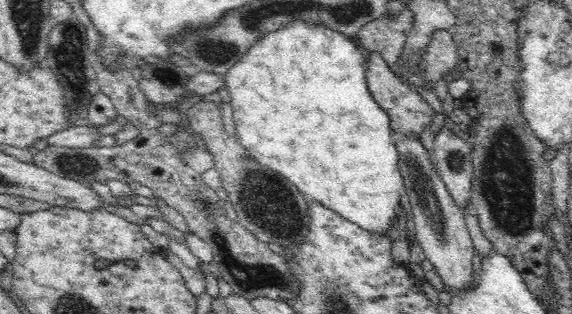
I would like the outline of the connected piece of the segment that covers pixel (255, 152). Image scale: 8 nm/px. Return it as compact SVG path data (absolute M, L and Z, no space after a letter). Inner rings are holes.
M291 20L289 24L281 26L279 30L261 34L259 40L245 54L245 58L239 64L231 66L223 77L225 87L231 97L230 102L234 108L234 125L238 146L245 147L263 166L287 176L311 200L319 200L321 204L325 204L329 208L335 208L335 212L339 212L341 216L345 216L347 220L353 221L354 224L363 226L365 230L381 232L381 230L387 230L391 226L391 220L395 216L395 208L401 202L399 193L404 191L405 186L404 176L401 174L399 167L400 154L393 141L395 138L392 136L393 129L391 128L390 117L373 98L367 84L367 62L367 54L359 46L355 37L336 31L327 24L312 24L305 20Z

